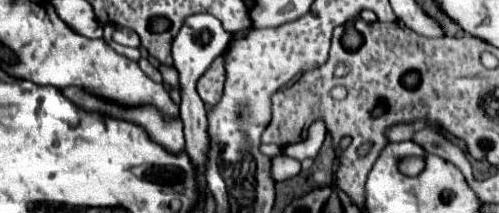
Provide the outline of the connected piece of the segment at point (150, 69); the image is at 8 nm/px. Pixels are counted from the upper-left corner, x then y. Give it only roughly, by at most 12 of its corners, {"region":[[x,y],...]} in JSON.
{"region":[[139,59],[139,67],[155,83],[163,83],[159,69],[147,61]]}

